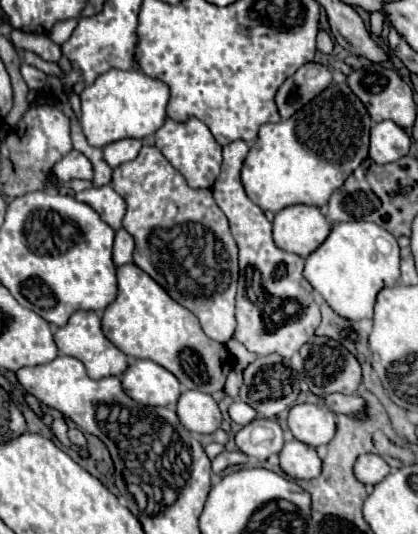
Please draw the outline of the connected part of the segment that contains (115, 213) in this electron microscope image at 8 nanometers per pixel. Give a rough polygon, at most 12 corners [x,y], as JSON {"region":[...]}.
{"region":[[110,184],[82,190],[92,206],[114,230],[122,228],[126,202]]}

